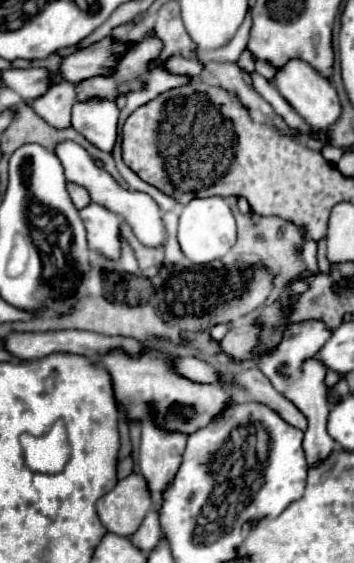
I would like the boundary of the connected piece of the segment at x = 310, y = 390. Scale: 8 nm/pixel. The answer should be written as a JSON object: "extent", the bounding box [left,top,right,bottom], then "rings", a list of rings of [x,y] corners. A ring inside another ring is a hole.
{"extent":[257,320,335,468],"rings":[[[309,320],[303,324],[291,324],[285,328],[281,344],[271,354],[265,354],[257,362],[261,372],[275,386],[275,390],[281,392],[285,398],[289,398],[309,418],[309,428],[305,432],[303,450],[305,450],[305,456],[311,468],[325,462],[327,456],[331,456],[331,452],[335,450],[335,440],[327,434],[329,406],[327,406],[327,386],[323,384],[327,368],[321,362],[313,360],[315,352],[329,340],[329,336],[331,332],[325,328],[325,324],[317,320]]]}

